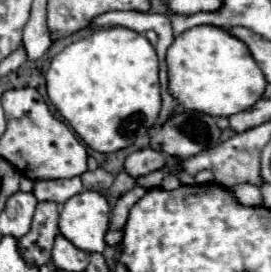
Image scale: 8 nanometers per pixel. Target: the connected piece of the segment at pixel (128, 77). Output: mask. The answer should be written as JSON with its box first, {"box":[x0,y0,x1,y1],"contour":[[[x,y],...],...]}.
{"box":[47,27,161,153],"contour":[[[107,27],[93,31],[91,35],[69,43],[57,53],[47,71],[47,93],[57,111],[69,121],[75,133],[99,153],[113,153],[131,147],[139,139],[145,139],[149,129],[157,123],[161,109],[161,85],[159,85],[159,59],[143,33],[127,27]]]}

